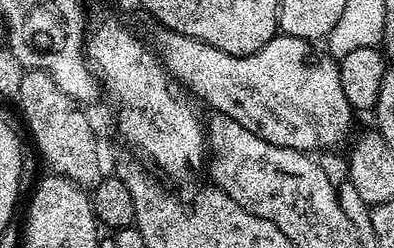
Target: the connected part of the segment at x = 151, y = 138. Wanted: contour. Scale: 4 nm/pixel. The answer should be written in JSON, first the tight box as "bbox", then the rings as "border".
{"bbox":[85,18,205,178],"border":[[[111,18],[90,31],[85,42],[87,65],[99,79],[102,89],[111,97],[115,105],[115,126],[119,134],[140,154],[140,159],[148,158],[159,170],[179,178],[187,166],[204,165],[205,162],[205,122],[195,111],[196,103],[185,93],[182,85],[176,84],[159,61],[154,49],[147,46],[131,30],[126,30],[117,19]]]}

